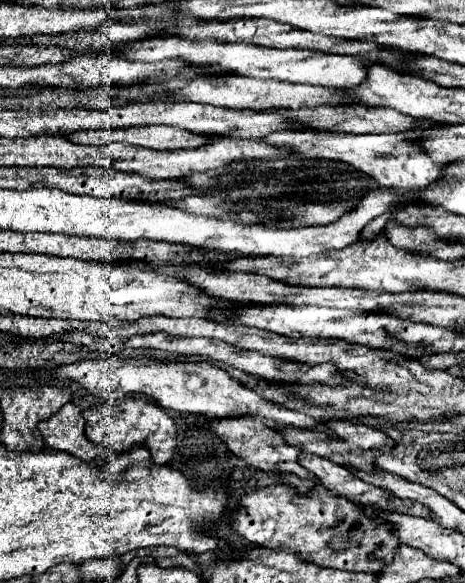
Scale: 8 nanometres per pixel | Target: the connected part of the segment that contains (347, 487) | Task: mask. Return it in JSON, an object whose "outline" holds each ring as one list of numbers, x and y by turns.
{"outline":[[301,451,301,453,299,453,299,465,303,465,307,471,311,471,311,473,321,481,321,485,323,485,325,489,329,489,329,491,333,491,333,493,337,493,337,495,341,495,341,497,347,497,347,499,351,499,351,501,363,501,363,505,375,505,377,509,383,509,383,511,397,511,397,513,407,513,407,515,417,515,417,517,429,519,429,513,427,513,427,509,423,509,423,505,413,503,413,507,411,507,409,501,397,499,397,497,393,497,391,491,361,481,361,479,355,477,349,469,345,469,343,465,337,465,337,463,325,459,325,457,319,457,319,455,315,455,315,453]]}

